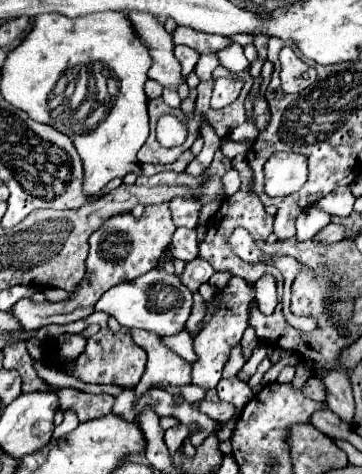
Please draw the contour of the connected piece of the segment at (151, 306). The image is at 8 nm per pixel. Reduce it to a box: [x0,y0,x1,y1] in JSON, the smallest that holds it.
[96,270,192,336]

